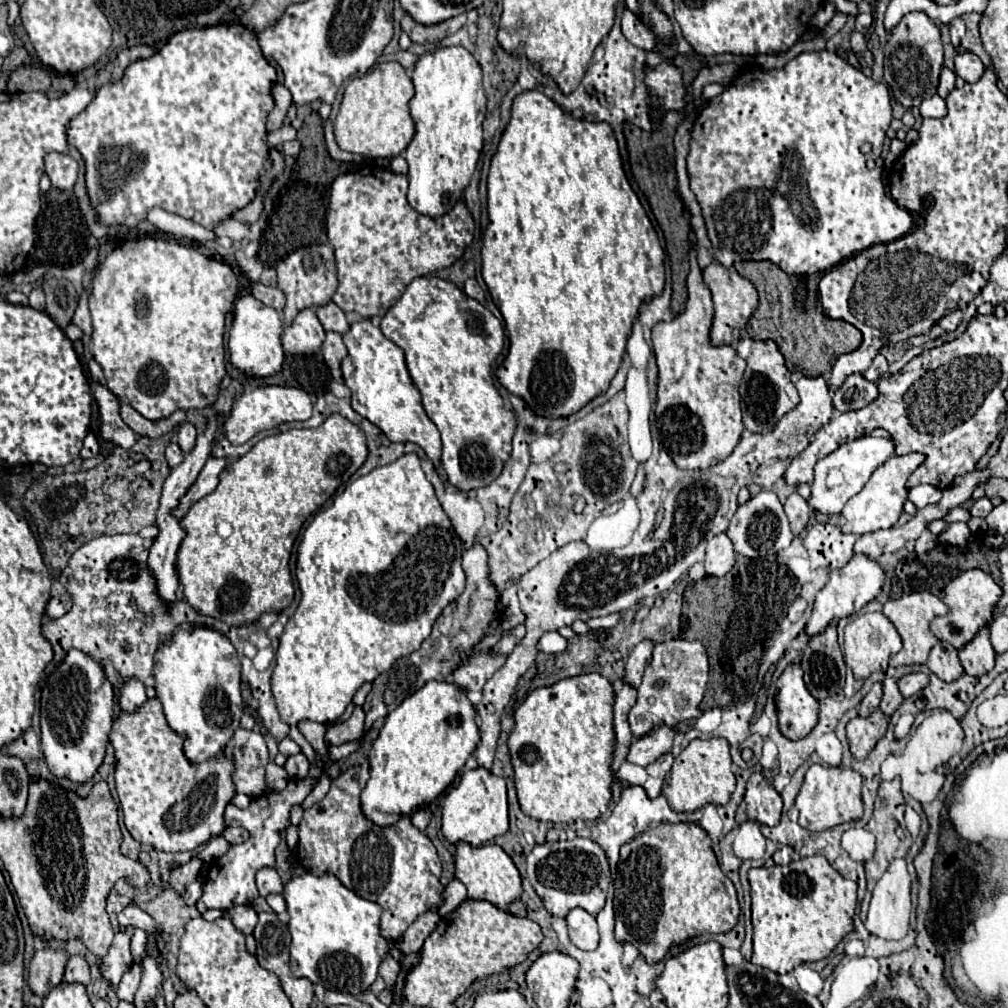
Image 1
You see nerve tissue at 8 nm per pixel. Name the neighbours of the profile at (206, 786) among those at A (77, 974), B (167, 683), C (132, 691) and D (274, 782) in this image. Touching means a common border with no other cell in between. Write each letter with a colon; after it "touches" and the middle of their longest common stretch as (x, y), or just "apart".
A: apart
B: touches (182, 738)
C: touches (135, 710)
D: apart

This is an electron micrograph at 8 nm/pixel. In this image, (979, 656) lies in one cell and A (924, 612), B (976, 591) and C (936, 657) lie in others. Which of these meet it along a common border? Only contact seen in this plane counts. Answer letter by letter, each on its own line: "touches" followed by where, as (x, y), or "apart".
A: apart
B: touches (974, 637)
C: touches (960, 662)

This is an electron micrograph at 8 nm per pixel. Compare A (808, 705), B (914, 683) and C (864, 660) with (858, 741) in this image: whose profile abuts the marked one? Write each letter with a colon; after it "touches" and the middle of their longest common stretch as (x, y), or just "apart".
A: apart
B: apart
C: apart

